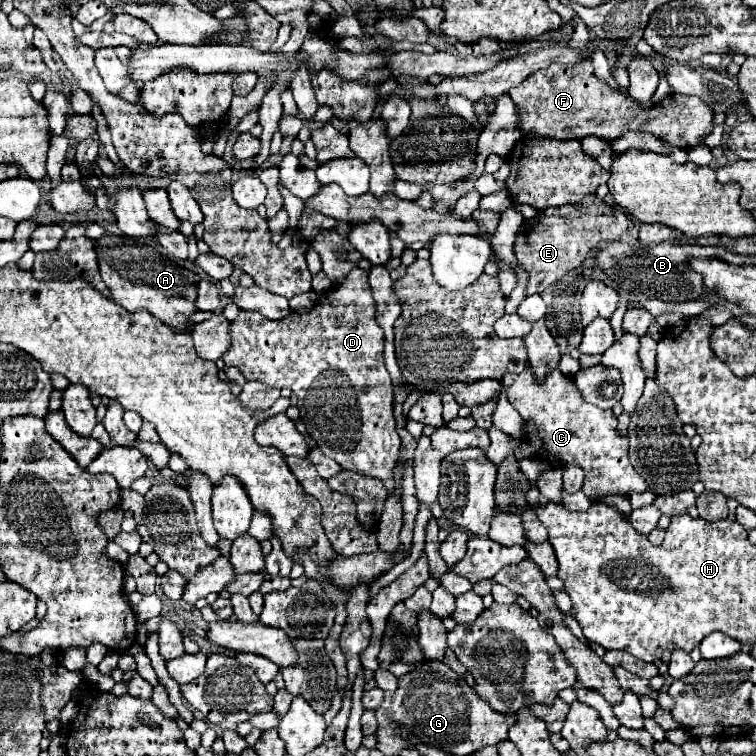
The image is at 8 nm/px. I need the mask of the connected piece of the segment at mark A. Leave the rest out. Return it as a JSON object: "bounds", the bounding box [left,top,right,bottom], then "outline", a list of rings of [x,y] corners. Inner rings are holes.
{"bounds":[97,233,197,331],"outline":[[[105,233],[101,239],[97,239],[97,261],[99,261],[101,277],[107,283],[109,291],[111,291],[111,299],[117,305],[121,305],[127,311],[145,309],[153,317],[157,317],[163,323],[167,323],[169,327],[173,327],[177,331],[187,331],[187,321],[189,321],[189,315],[195,313],[195,305],[193,303],[197,299],[197,285],[193,283],[195,281],[195,273],[191,269],[187,269],[185,265],[181,265],[175,257],[165,255],[163,247],[159,243],[153,245],[153,243],[129,239],[125,235]]]}

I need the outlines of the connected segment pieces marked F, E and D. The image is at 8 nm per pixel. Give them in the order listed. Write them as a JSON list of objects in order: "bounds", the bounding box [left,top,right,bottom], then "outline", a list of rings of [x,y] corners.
[{"bounds":[509,61,713,149],"outline":[[[589,61],[579,65],[549,65],[531,73],[519,87],[509,91],[519,115],[519,127],[525,135],[557,137],[557,139],[583,139],[595,135],[603,141],[613,141],[625,131],[647,131],[675,147],[691,149],[703,143],[713,129],[713,111],[697,97],[671,95],[673,101],[657,103],[649,109],[641,109],[629,101],[623,91],[611,91],[593,73]]]},{"bounds":[515,194,627,293],"outline":[[[595,194],[585,196],[575,205],[565,207],[549,207],[540,211],[541,219],[547,217],[547,223],[531,221],[525,225],[523,231],[517,233],[515,243],[515,255],[519,263],[529,273],[529,285],[527,293],[541,293],[547,285],[555,283],[559,277],[563,277],[567,271],[575,269],[585,261],[585,257],[607,241],[617,241],[627,231],[627,215],[621,209],[615,209],[599,199]]]},{"bounds":[223,267,401,493],"outline":[[[355,267],[353,273],[349,273],[343,283],[333,285],[333,289],[329,289],[329,293],[323,293],[321,301],[317,305],[313,305],[313,309],[307,311],[307,313],[289,313],[289,317],[283,317],[279,321],[269,321],[269,319],[261,317],[261,313],[241,311],[237,315],[237,319],[231,321],[231,347],[223,355],[223,361],[225,361],[225,365],[237,367],[245,375],[247,381],[261,381],[267,387],[285,387],[287,385],[299,397],[297,407],[301,409],[301,417],[307,417],[305,427],[311,433],[311,437],[317,441],[317,447],[321,449],[321,453],[325,457],[335,459],[343,469],[349,469],[349,471],[355,471],[355,473],[361,473],[361,475],[367,475],[367,477],[381,479],[385,483],[387,491],[393,493],[393,489],[395,489],[393,469],[395,469],[397,459],[399,459],[401,439],[399,439],[399,435],[395,431],[395,421],[393,421],[393,383],[391,383],[391,377],[389,377],[389,373],[385,369],[385,361],[383,361],[383,329],[375,321],[375,301],[371,297],[371,287],[369,287],[369,281],[367,281],[367,273],[363,269]]]}]

